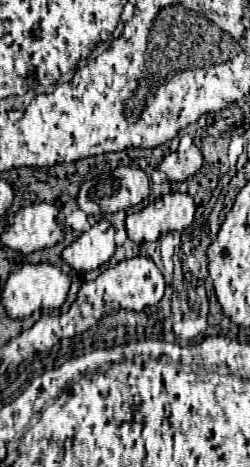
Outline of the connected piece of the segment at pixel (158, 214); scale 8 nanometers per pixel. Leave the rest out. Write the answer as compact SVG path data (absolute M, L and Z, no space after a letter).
M170 193L126 217L126 233L132 241L156 241L160 233L182 231L192 225L196 203L188 193Z

